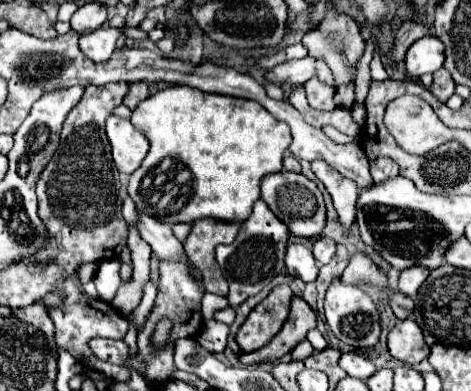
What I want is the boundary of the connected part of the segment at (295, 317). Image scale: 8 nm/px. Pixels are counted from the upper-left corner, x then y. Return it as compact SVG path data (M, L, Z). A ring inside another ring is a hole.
M295 295L291 301L291 311L285 321L285 327L269 341L265 347L253 351L253 353L241 353L239 361L243 365L253 365L253 363L275 363L283 355L291 353L293 347L301 341L305 341L307 333L317 327L317 315L311 309L311 305L301 297Z

